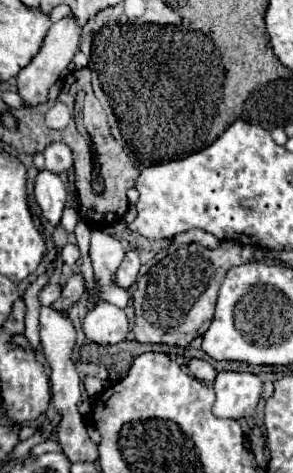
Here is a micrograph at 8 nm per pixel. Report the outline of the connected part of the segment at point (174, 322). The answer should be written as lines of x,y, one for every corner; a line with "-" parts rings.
220,241
216,249
190,243
178,247
174,253
160,259
142,275
132,289
134,305
134,339
138,343
166,343
166,345
190,345
192,339
204,333
206,325
214,317
220,283
228,269
254,259
266,259
268,249
242,245
234,241

